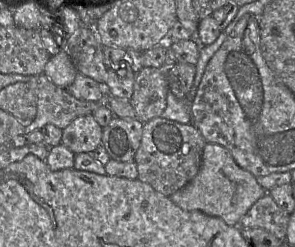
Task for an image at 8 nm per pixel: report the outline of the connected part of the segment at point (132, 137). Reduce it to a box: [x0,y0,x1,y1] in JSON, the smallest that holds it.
[102,117,144,161]

